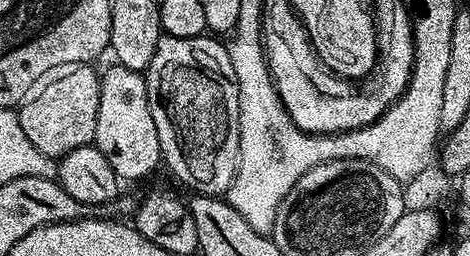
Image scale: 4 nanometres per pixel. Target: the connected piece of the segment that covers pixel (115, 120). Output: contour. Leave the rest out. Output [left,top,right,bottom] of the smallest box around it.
[93,64,162,183]

